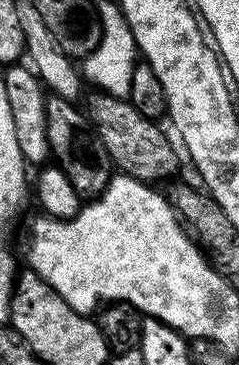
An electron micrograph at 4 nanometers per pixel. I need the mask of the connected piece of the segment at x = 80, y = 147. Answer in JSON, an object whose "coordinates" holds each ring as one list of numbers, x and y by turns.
{"coordinates":[[48,94,45,107,47,139,56,164,63,170,81,199,100,198,112,178,113,165,93,123,70,100,58,95]]}

